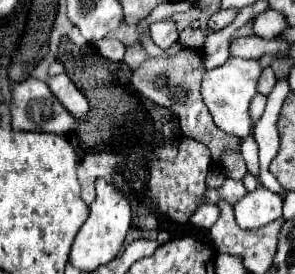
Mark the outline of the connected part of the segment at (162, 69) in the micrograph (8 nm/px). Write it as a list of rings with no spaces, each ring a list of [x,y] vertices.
[[[181,48],[179,54],[175,56],[157,56],[157,58],[147,58],[135,72],[131,78],[131,84],[137,92],[141,92],[145,98],[153,100],[159,106],[165,106],[169,110],[173,110],[179,120],[181,120],[181,132],[187,138],[195,138],[203,144],[207,144],[207,148],[211,150],[213,162],[217,164],[223,150],[231,148],[237,150],[239,148],[239,138],[219,130],[201,98],[201,80],[205,74],[205,66],[203,66],[203,54],[195,48]]]

